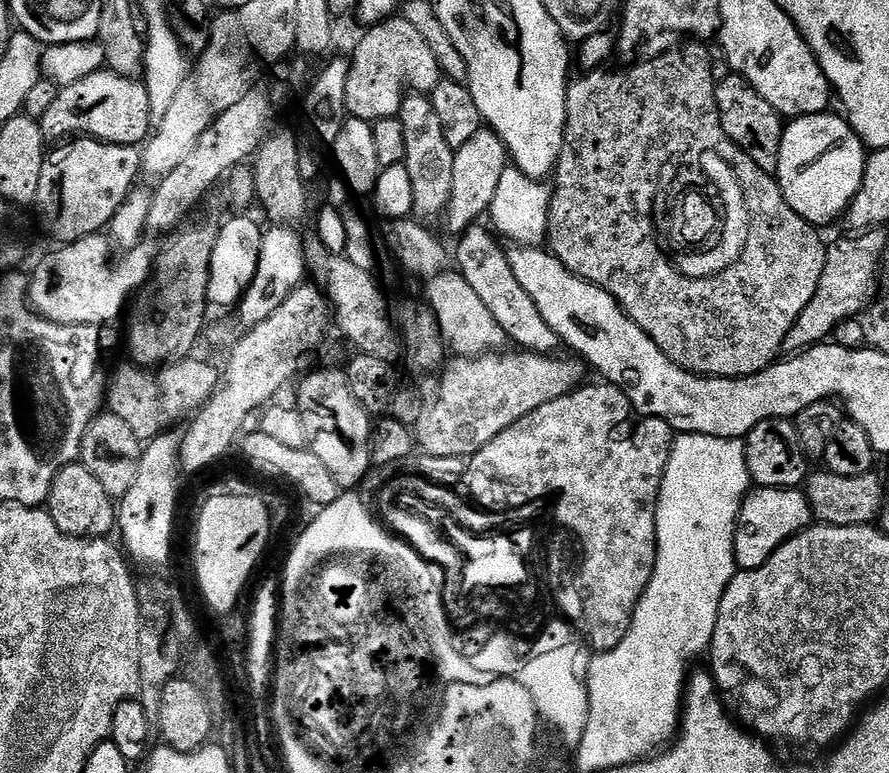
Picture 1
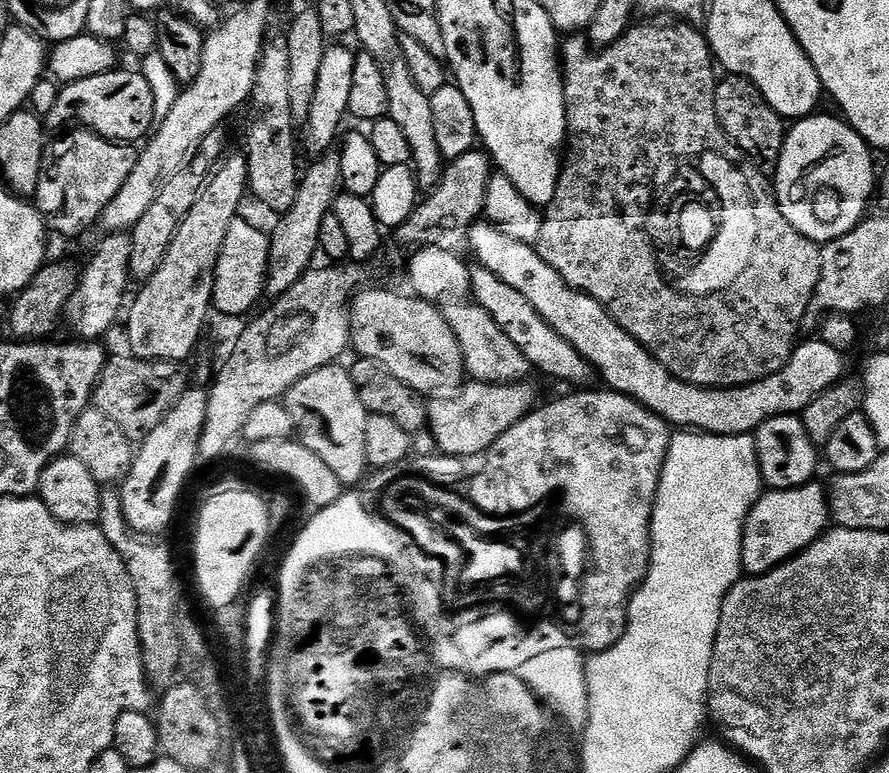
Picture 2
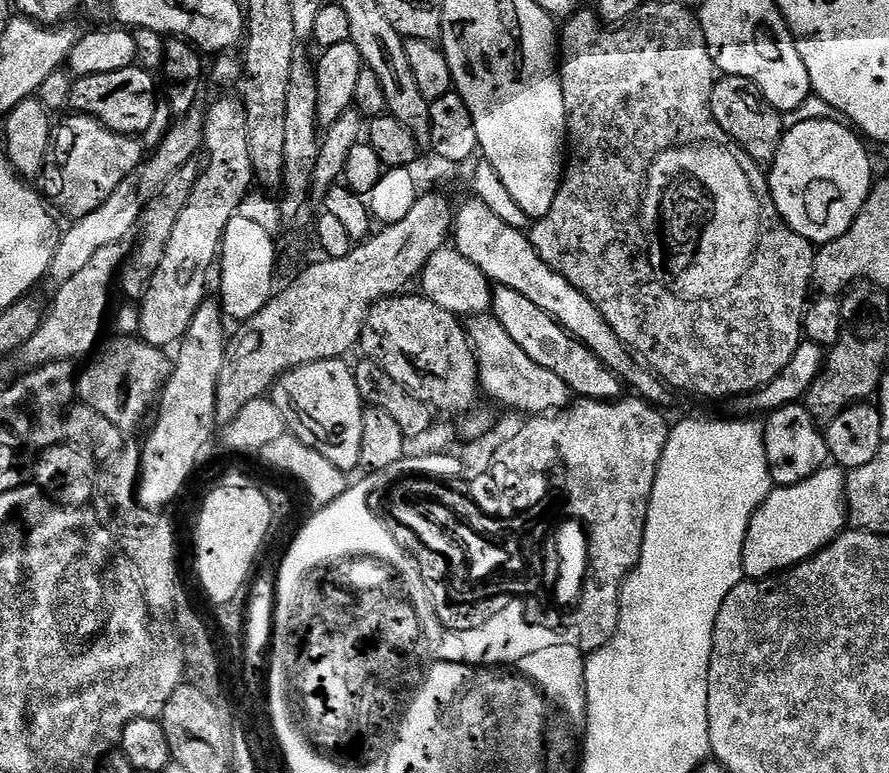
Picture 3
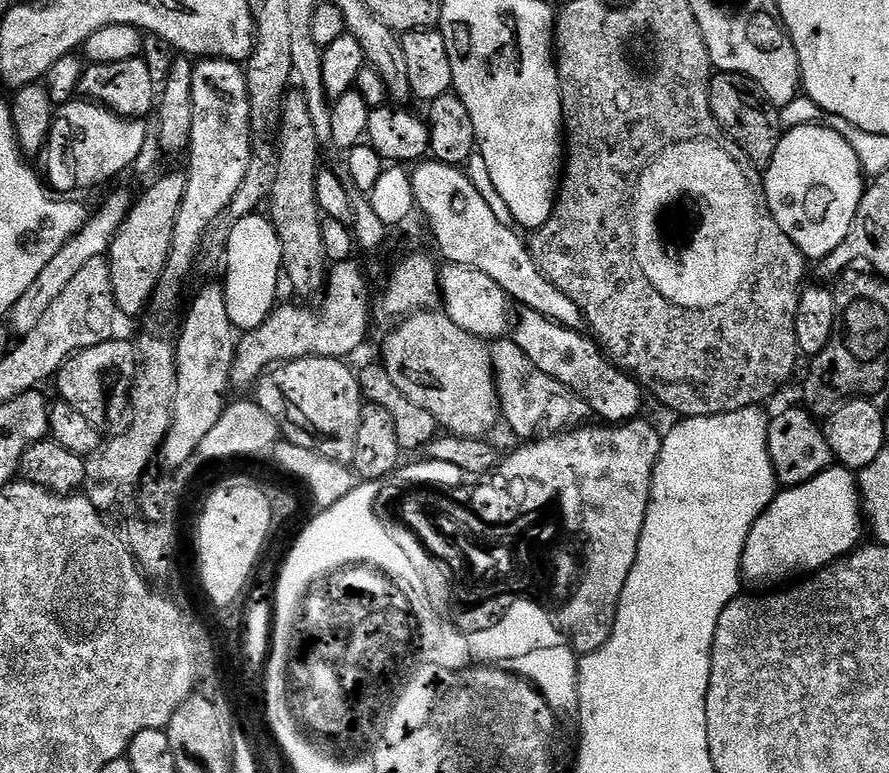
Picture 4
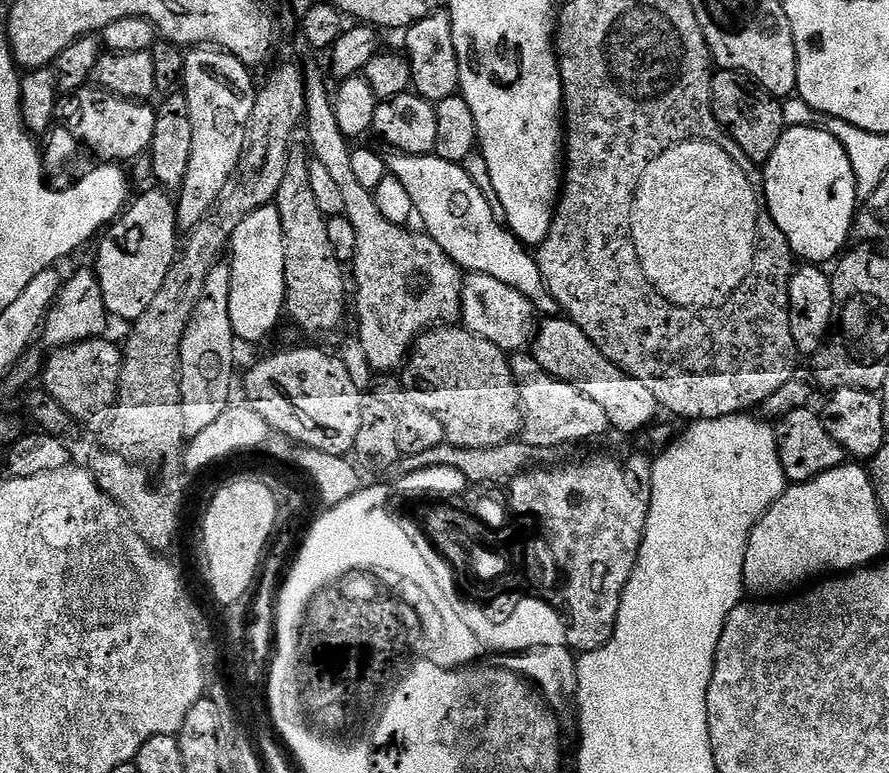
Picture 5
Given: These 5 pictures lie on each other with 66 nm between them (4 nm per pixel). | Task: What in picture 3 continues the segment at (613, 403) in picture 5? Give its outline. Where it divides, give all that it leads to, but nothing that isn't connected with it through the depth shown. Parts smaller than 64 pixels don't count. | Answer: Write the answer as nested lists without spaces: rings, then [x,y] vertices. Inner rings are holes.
[[[493,287],[490,312],[502,326],[502,330],[506,330],[506,334],[510,334],[510,338],[514,338],[518,346],[522,346],[529,358],[534,358],[538,366],[558,374],[558,378],[562,378],[562,382],[566,382],[577,397],[609,402],[621,399],[621,380],[584,343],[574,339],[553,316],[534,306],[530,298],[522,298],[518,290]]]

